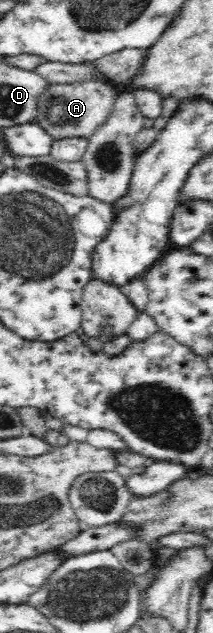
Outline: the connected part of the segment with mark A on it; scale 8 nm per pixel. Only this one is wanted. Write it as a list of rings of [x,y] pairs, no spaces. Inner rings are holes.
[[[89,80],[85,83],[73,83],[73,85],[53,84],[49,97],[51,110],[43,120],[42,126],[47,129],[47,133],[59,140],[69,137],[88,138],[95,135],[109,121],[109,114],[118,96],[117,91],[106,81]]]

